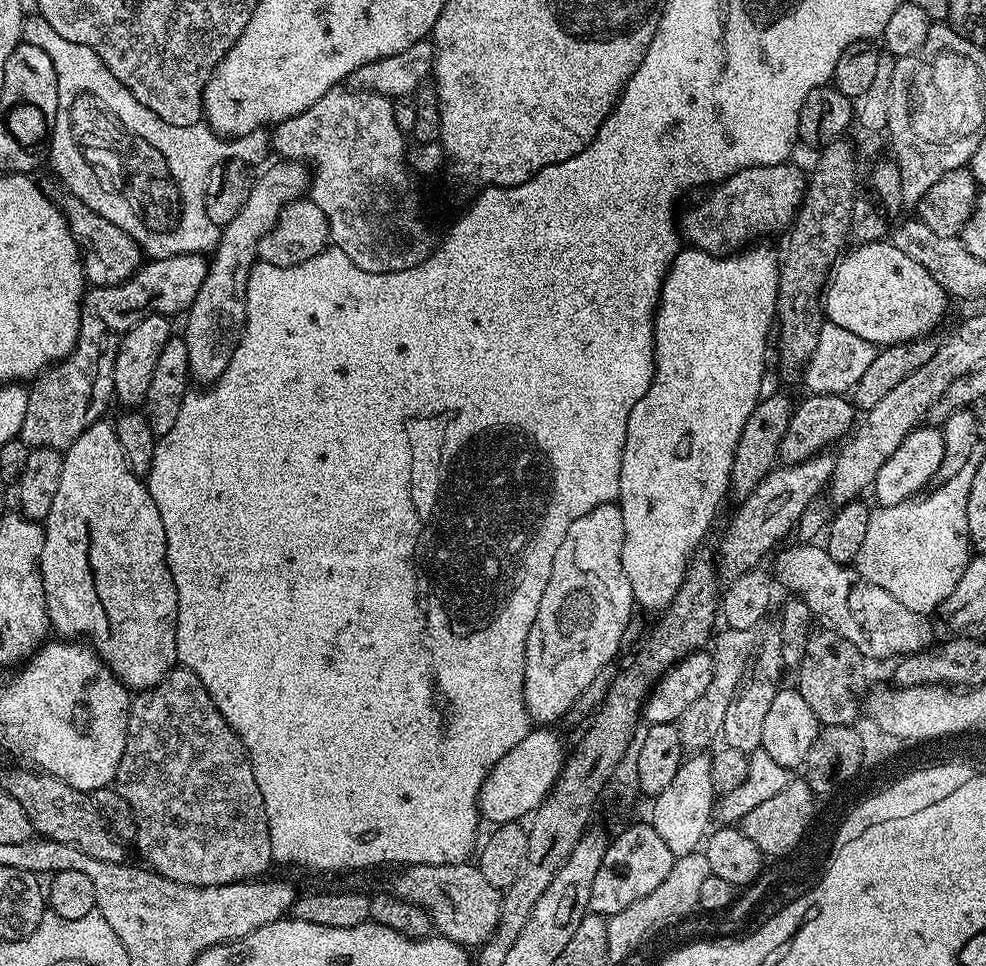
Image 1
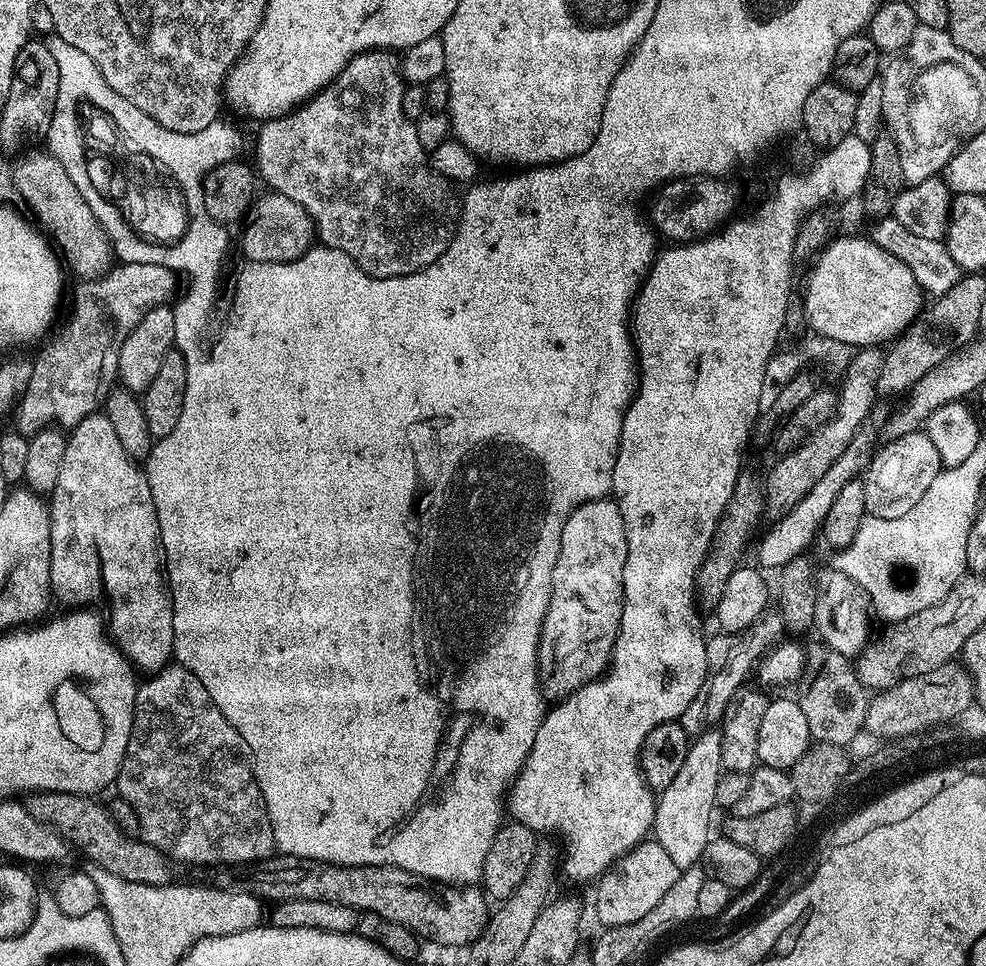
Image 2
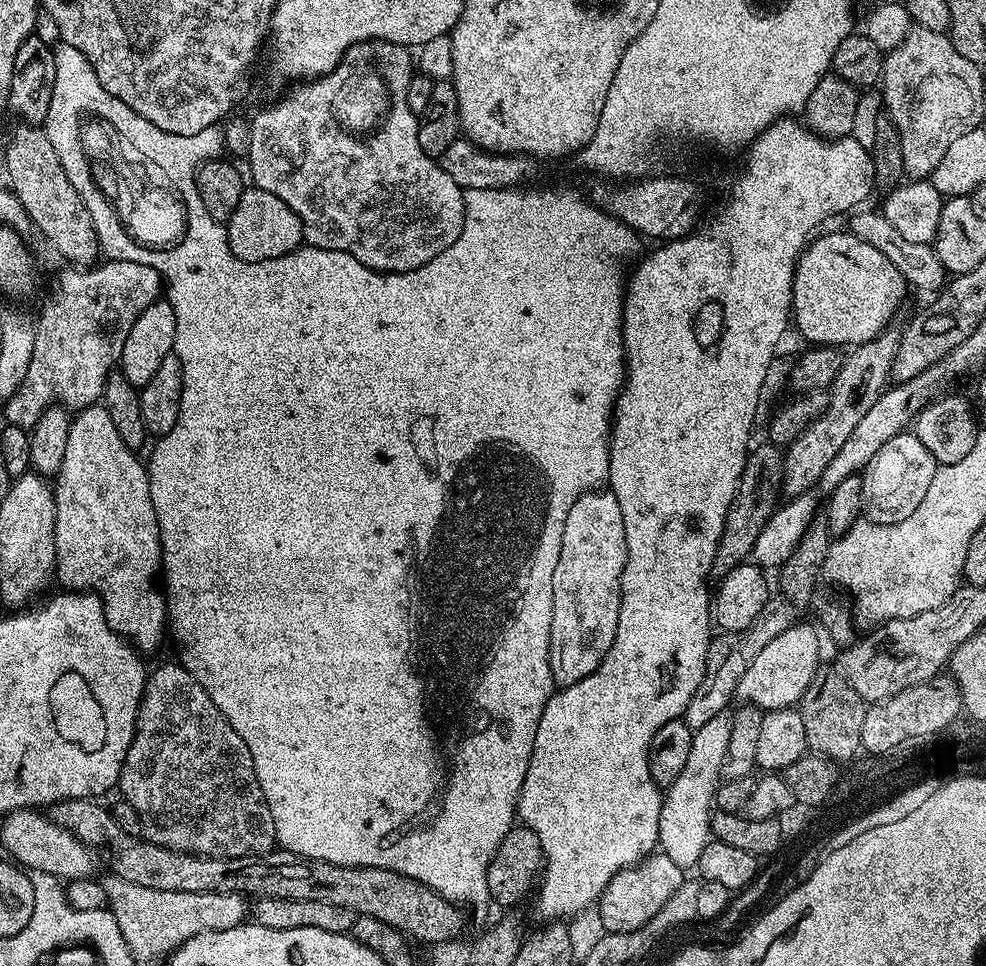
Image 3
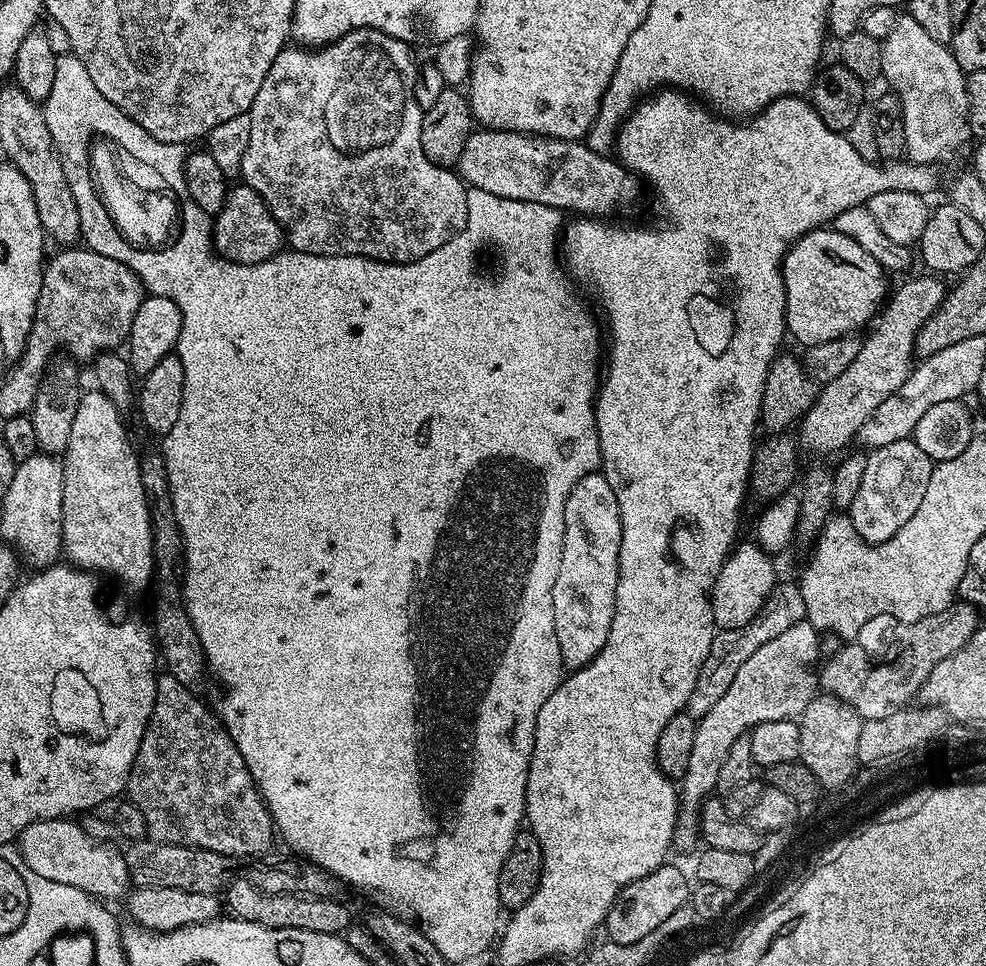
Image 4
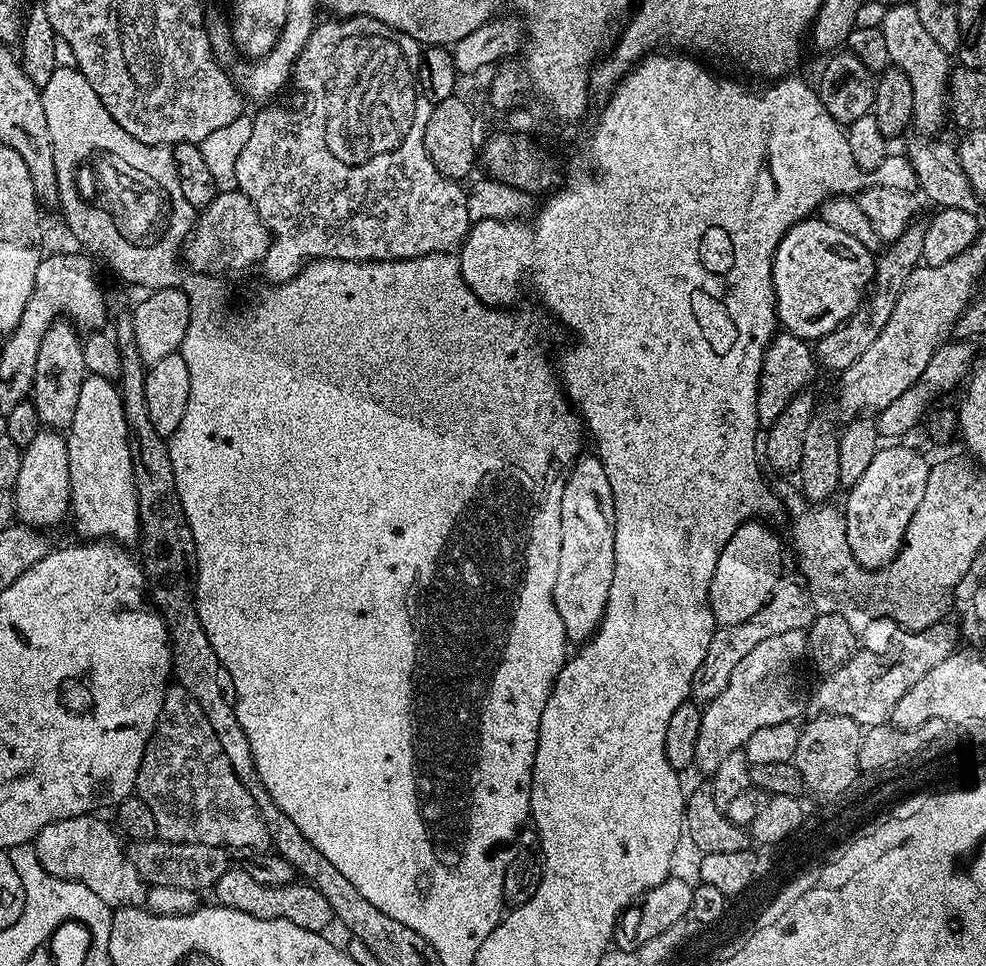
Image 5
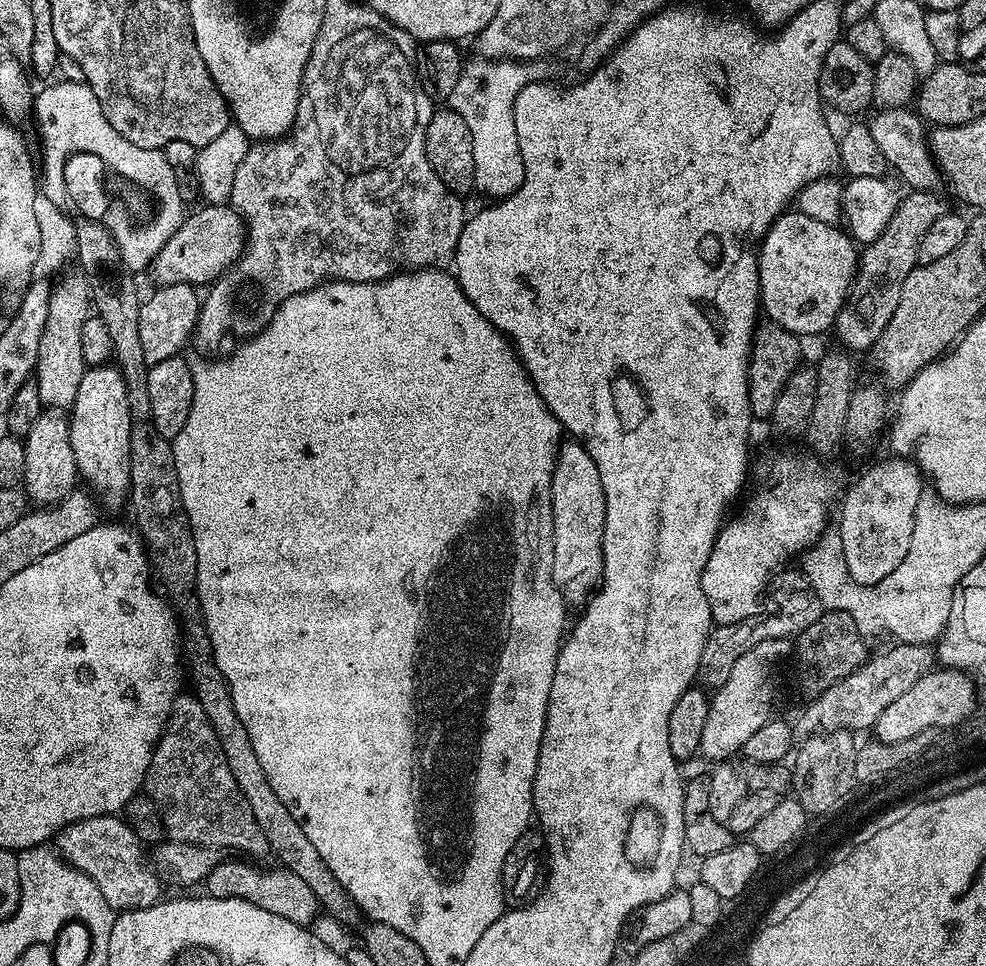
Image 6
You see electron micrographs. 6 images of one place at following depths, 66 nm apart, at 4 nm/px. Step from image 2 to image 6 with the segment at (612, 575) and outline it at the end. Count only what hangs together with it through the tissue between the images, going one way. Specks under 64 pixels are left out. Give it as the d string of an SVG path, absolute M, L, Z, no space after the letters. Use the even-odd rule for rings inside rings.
M561 443L560 454L556 457L556 468L552 472L552 521L554 522L554 562L552 577L556 588L562 594L565 605L587 605L597 591L604 575L604 527L606 526L606 498L602 488L602 478L598 476L598 466L594 458L584 448L583 443Z

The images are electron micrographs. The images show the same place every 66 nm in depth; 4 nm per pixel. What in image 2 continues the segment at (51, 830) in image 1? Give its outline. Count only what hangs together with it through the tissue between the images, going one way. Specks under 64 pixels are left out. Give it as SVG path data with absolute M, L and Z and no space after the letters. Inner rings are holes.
M33 791L26 800L28 813L48 828L53 828L64 837L69 845L81 848L91 863L102 866L102 870L110 870L110 874L118 874L118 878L126 878L128 882L142 882L160 886L173 883L173 865L167 856L146 841L134 836L125 836L112 819L111 811L99 804L99 799L91 796L79 796L69 792Z

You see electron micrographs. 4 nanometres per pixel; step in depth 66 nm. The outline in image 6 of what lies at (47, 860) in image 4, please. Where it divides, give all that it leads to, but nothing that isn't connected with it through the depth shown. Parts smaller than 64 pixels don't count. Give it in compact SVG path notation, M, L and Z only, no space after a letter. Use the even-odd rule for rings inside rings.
M119 815L95 816L66 826L54 837L54 848L65 865L79 870L102 890L102 898L114 910L129 912L154 906L162 896L162 882L146 863L140 840Z

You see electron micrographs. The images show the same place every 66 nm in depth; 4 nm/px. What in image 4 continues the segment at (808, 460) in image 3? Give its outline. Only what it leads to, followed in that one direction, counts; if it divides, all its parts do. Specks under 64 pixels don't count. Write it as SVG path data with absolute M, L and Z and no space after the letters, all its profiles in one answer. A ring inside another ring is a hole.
M923 275L906 281L897 292L895 289L887 297L882 311L871 325L872 333L863 337L858 358L854 358L834 382L819 389L814 406L798 425L798 444L805 453L817 452L820 456L843 453L847 444L859 437L862 422L866 422L866 418L878 410L879 404L886 402L886 398L906 382L914 367L918 330L922 330L925 322L936 313L946 295L946 284L944 286L940 281L943 279L939 275Z

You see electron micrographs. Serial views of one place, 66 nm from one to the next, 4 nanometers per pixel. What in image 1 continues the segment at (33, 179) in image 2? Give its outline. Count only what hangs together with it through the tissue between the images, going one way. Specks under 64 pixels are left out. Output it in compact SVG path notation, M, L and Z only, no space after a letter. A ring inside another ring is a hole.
M68 194L65 197L65 200L59 201L60 211L64 213L72 231L72 237L76 239L76 244L80 248L85 281L89 285L101 288L114 286L130 279L142 263L140 245L126 234L126 230L118 230L114 222L106 222L102 214L90 210L90 206L86 206L86 202L82 202L77 196Z

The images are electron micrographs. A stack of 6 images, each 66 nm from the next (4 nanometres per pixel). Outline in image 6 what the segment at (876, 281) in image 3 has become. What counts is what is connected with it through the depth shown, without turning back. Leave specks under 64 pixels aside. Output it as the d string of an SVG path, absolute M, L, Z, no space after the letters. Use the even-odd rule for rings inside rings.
M789 210L778 217L765 234L758 259L760 303L766 316L768 312L767 319L771 323L782 326L801 338L816 336L835 325L836 316L848 300L858 271L858 245L843 227L818 222L799 210Z

